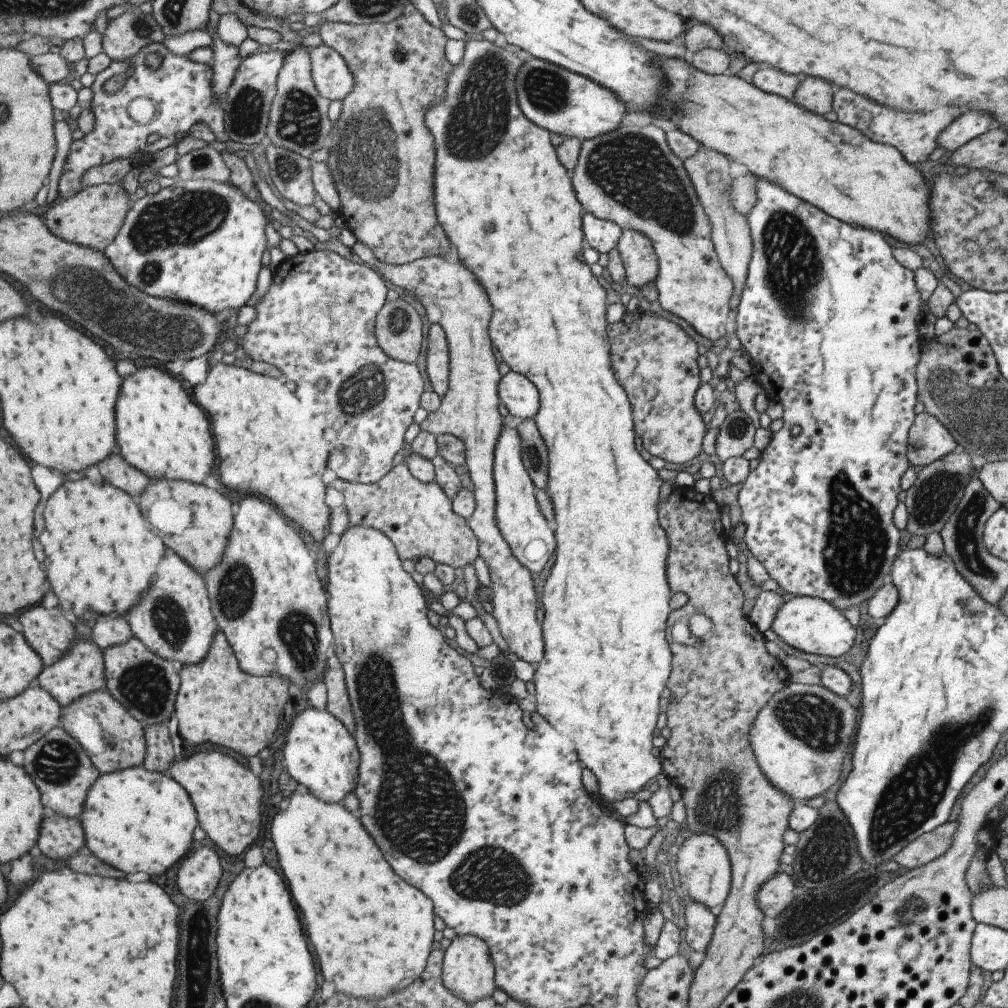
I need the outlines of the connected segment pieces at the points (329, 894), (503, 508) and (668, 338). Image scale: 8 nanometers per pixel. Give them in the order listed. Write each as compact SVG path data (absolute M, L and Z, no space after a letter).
M297 788L289 808L273 820L271 838L275 840L279 862L291 884L295 902L303 912L303 922L315 946L323 976L333 984L334 990L353 998L381 999L407 988L423 972L435 932L432 902L391 872L379 848L367 838L359 820L349 814L341 802L327 803Z
M502 424L492 460L495 524L519 564L530 573L539 574L543 566L549 562L549 558L553 556L553 548L555 548L553 528L541 516L533 495L534 484L521 462L518 432L516 428L505 428L505 426L506 424Z
M636 310L625 312L617 322L606 324L610 356L610 367L615 380L622 386L633 408L633 422L643 436L643 448L653 457L663 458L671 464L683 464L695 458L702 451L705 425L701 415L695 410L694 395L700 385L699 368L696 358L697 345L677 324L653 313Z

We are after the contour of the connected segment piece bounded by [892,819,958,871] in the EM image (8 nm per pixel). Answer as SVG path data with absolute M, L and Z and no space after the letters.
M958 820L945 821L932 831L923 833L907 843L893 858L906 871L923 866L940 857L952 844L951 837L958 827Z

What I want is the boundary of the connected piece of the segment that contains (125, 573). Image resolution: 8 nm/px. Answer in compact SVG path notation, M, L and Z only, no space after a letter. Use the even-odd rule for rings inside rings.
M69 480L51 496L47 508L47 530L41 536L45 546L47 574L53 584L53 592L61 600L61 606L72 618L83 621L96 620L111 616L125 616L141 596L151 588L161 560L167 556L165 544L149 530L149 522L142 511L139 501L127 492L110 485L95 486L91 480Z

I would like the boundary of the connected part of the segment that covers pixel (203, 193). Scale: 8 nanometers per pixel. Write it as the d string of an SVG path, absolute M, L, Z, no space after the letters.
M211 179L176 180L172 186L161 189L154 195L144 195L142 199L136 201L127 213L126 222L123 223L118 238L104 252L118 270L118 273L130 285L139 288L141 292L147 292L147 294L151 294L151 296L158 299L169 299L187 305L195 305L216 315L217 312L223 312L227 308L240 309L255 294L257 282L259 282L259 272L261 272L261 260L263 260L265 250L269 249L267 246L267 234L265 234L265 228L267 228L267 222L269 222L267 216L268 214L263 211L259 204L249 200L239 188L235 188L231 184L218 183Z

